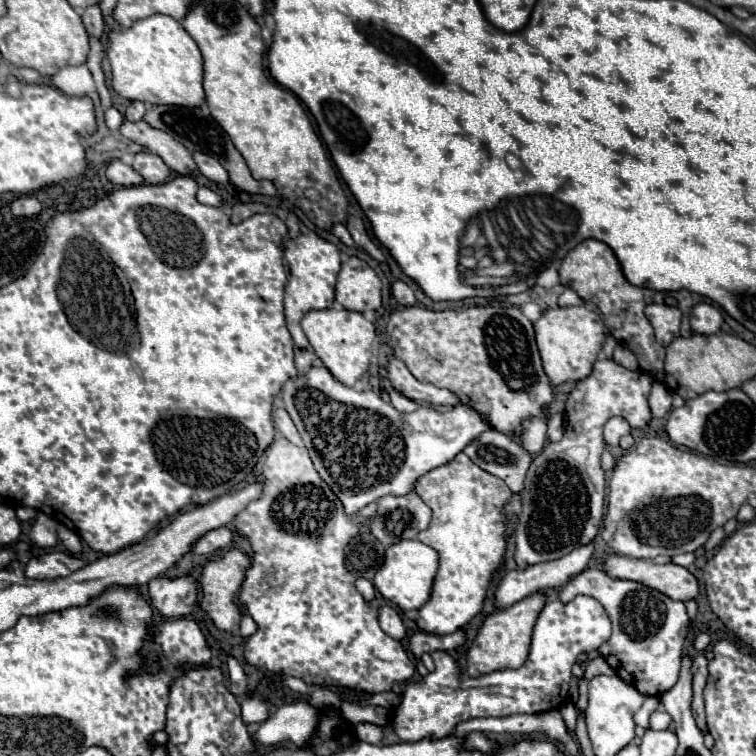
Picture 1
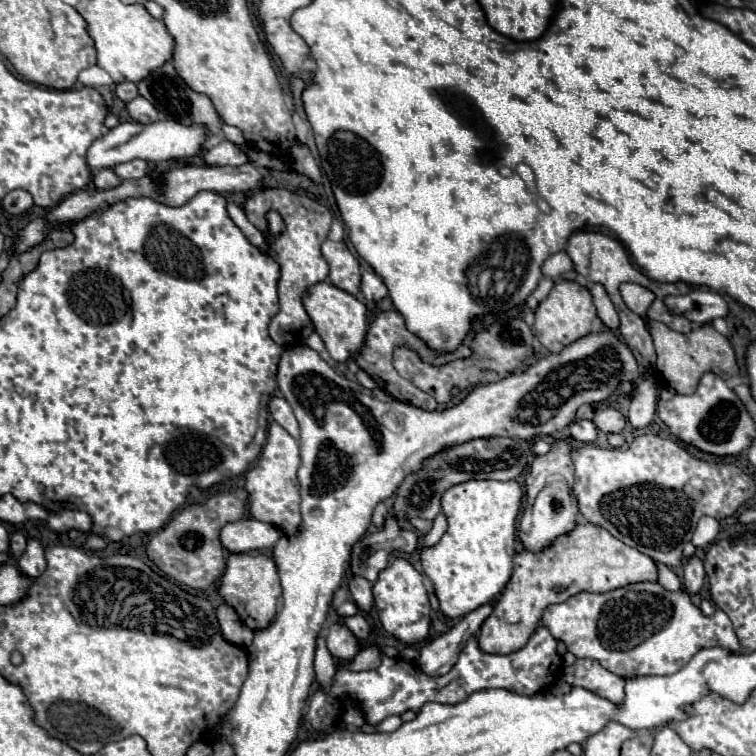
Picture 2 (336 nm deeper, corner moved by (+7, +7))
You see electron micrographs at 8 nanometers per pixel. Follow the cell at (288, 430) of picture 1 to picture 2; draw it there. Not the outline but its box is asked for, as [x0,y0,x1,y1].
[268,397,300,439]

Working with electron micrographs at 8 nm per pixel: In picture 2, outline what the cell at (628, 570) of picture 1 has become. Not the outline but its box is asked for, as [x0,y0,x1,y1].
[478,523,658,653]

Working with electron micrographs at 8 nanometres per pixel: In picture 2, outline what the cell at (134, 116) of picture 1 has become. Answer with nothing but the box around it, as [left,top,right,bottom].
[116,83,138,103]

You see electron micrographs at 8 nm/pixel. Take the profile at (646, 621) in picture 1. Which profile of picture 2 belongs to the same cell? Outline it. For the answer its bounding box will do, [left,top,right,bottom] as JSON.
[542,583,738,679]

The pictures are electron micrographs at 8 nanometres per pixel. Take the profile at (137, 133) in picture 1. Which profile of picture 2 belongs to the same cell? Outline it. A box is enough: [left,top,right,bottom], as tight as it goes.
[126,97,158,125]

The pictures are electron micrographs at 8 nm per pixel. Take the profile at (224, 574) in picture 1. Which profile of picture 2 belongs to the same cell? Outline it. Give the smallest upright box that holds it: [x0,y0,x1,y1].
[220,553,282,631]

